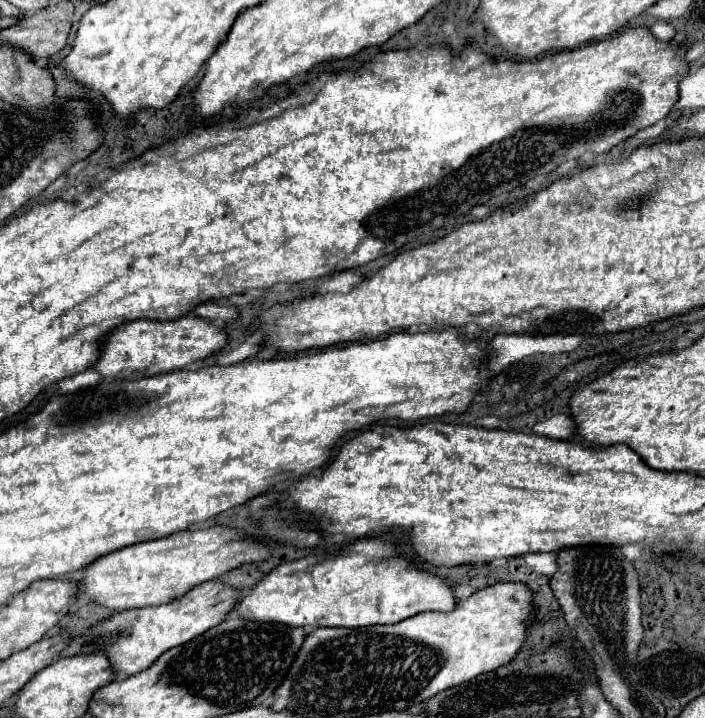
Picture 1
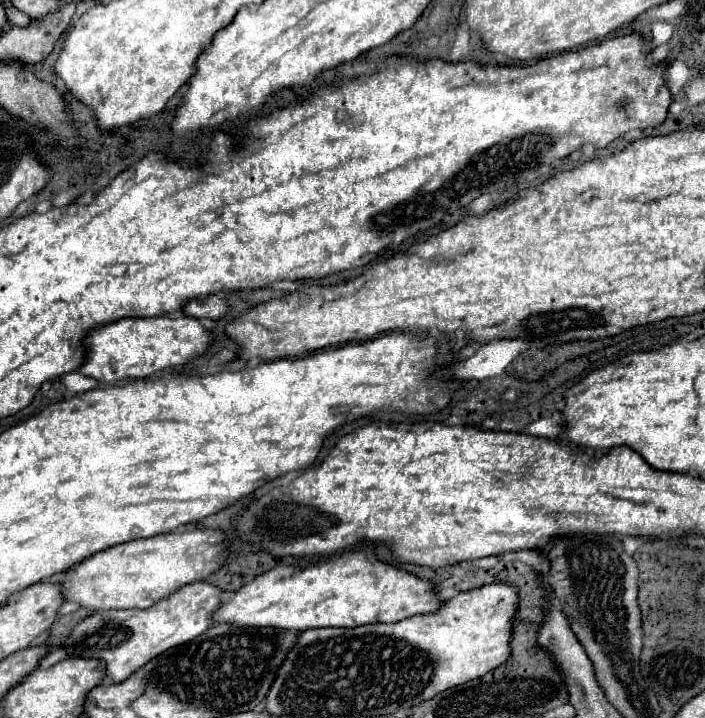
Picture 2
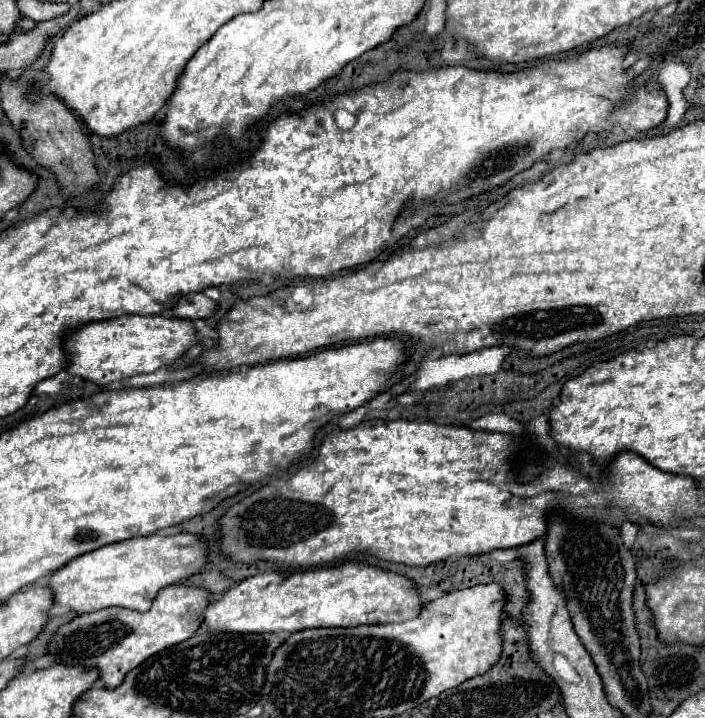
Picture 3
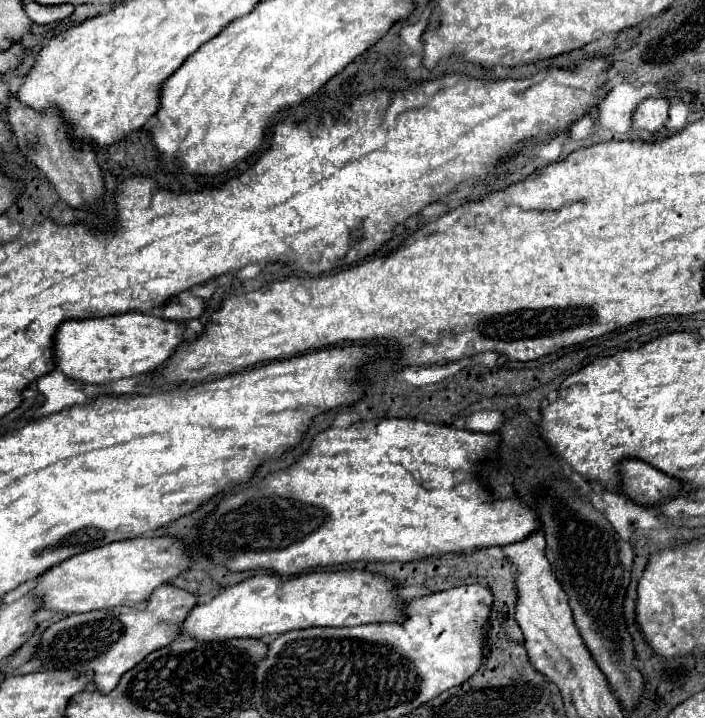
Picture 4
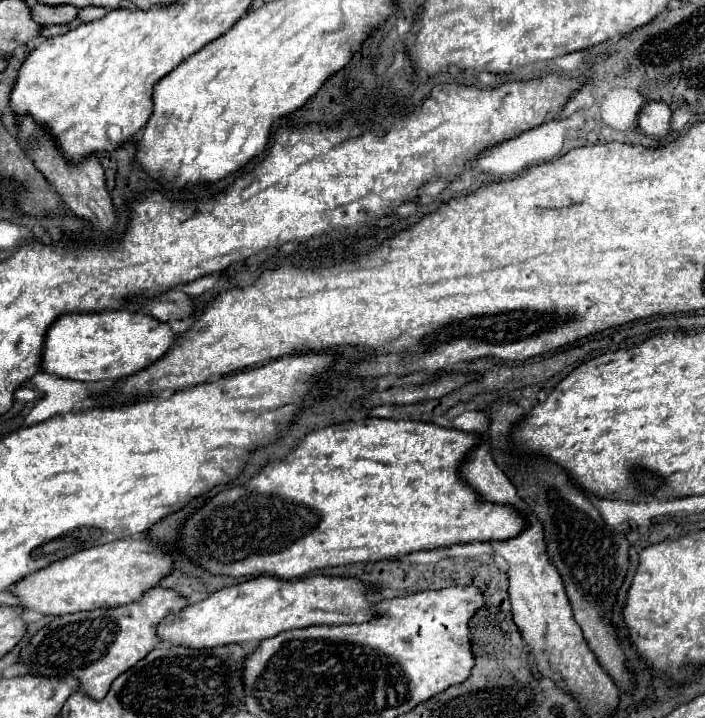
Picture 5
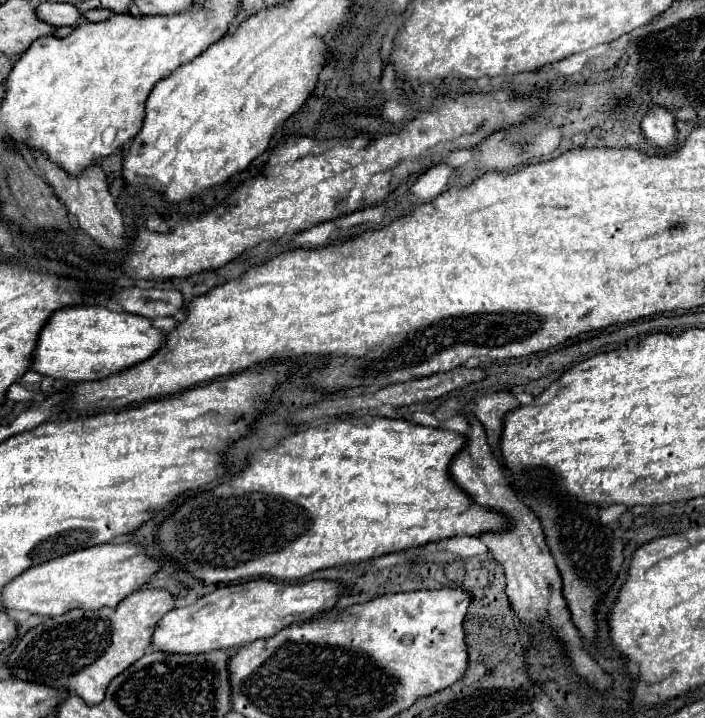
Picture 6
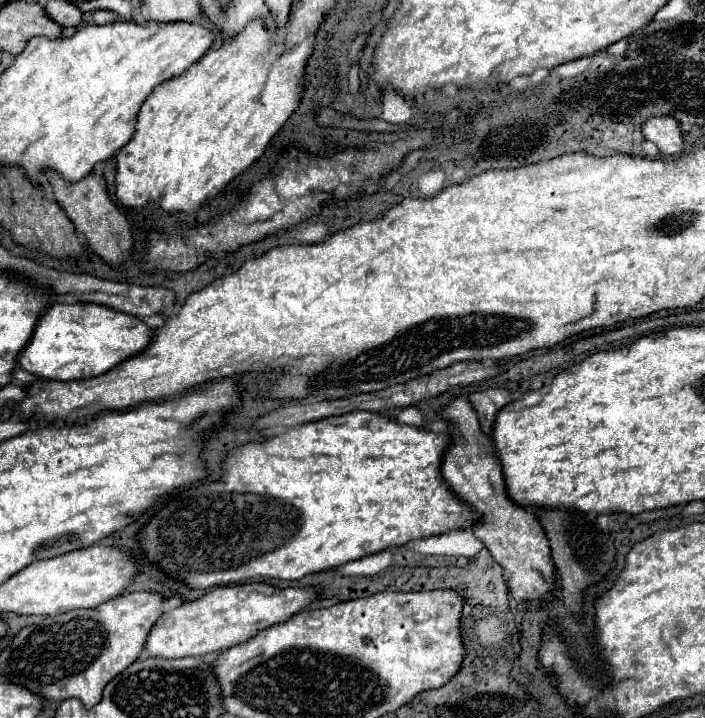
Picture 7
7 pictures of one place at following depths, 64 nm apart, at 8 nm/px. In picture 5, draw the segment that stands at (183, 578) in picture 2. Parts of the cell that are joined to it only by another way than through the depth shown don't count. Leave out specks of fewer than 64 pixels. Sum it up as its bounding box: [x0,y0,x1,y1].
[12,538,172,614]

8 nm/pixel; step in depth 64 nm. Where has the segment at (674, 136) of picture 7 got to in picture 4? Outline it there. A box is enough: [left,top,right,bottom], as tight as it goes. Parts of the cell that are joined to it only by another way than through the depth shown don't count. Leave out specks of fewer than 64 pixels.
[632,98,670,134]

